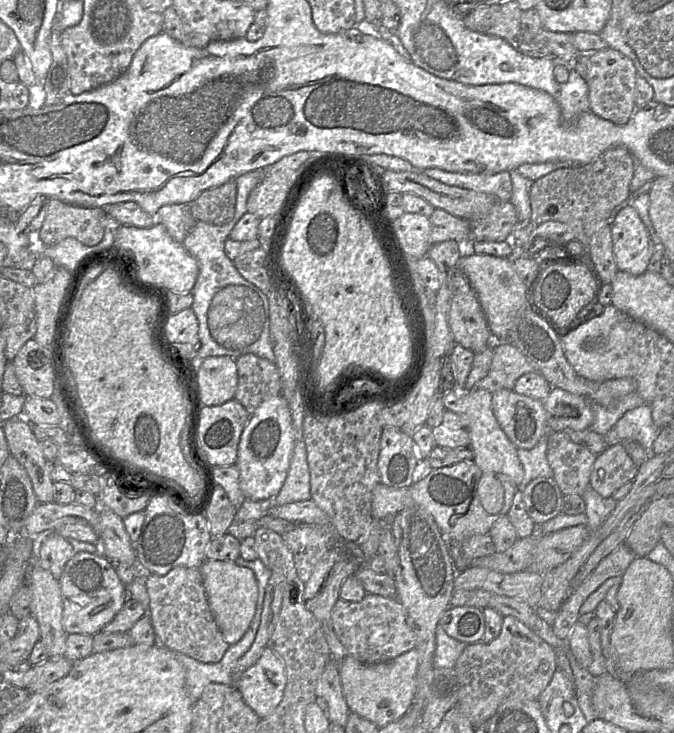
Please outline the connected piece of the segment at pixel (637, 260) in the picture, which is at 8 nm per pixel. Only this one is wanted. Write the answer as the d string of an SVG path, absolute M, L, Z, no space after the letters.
M631 205L620 210L612 220L611 232L617 269L635 276L643 274L656 245Z

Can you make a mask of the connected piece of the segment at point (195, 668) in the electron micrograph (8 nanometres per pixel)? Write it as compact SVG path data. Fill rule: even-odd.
M259 596L256 612L243 637L229 645L222 659L217 663L203 663L182 653L175 653L185 670L185 683L188 695L196 702L203 689L210 683L233 684L233 669L236 663L252 646L260 624L263 596Z

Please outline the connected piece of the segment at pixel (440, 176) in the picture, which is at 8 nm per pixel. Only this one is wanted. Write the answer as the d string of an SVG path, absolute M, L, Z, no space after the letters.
M427 168L423 172L429 177L440 181L449 186L456 186L482 192L494 196L498 201L510 201L512 196L513 184L510 171L502 171L495 174L480 174L480 173L466 173L466 172L450 172L439 168Z

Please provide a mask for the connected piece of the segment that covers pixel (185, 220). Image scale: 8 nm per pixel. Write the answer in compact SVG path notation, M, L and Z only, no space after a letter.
M190 204L165 205L157 211L155 217L156 223L163 224L171 238L181 244L196 222Z

